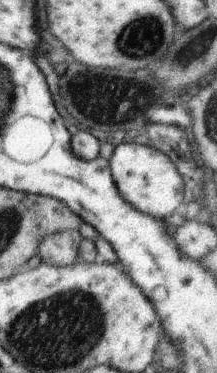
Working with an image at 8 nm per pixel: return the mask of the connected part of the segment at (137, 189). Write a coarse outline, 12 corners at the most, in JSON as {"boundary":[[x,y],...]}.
{"boundary":[[121,143],[108,160],[121,196],[166,219],[184,180],[151,145]]}

